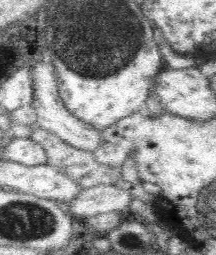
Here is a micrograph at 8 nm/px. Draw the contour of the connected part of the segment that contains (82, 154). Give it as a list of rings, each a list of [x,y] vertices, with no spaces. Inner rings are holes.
[[[38,127],[32,130],[30,140],[43,145],[47,163],[57,166],[82,189],[100,185],[115,185],[121,178],[122,170],[99,164],[91,152],[79,150],[64,143],[56,134]]]

